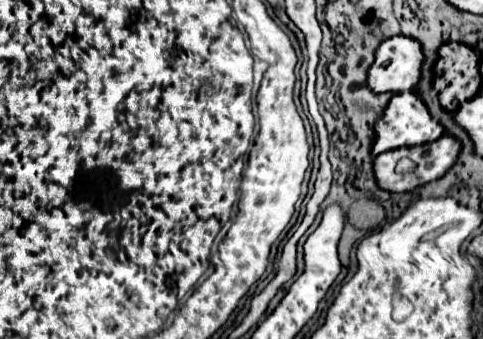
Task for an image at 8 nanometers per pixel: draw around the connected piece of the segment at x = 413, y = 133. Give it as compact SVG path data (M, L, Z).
M422 110L420 116L416 114L416 120L412 120L412 122L384 122L384 114L382 114L382 118L376 122L376 128L374 128L374 150L370 150L370 152L374 152L374 156L378 156L378 154L394 150L394 148L434 142L442 134L444 134L444 128L430 116L428 110Z

